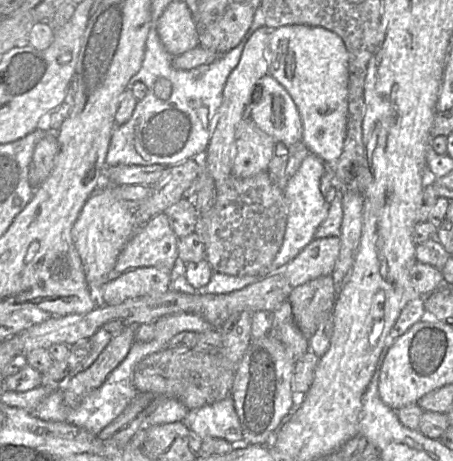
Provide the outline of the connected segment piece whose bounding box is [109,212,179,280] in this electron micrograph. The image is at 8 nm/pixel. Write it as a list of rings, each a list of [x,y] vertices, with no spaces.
[[[162,212],[139,227],[118,256],[109,280],[140,267],[155,267],[171,274],[178,257],[178,237]]]

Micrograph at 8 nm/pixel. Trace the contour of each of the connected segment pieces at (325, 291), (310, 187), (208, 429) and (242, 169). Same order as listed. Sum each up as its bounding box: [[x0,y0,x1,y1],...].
[[288,275,338,339],[266,154,330,276],[185,396,243,445],[232,118,275,178]]

